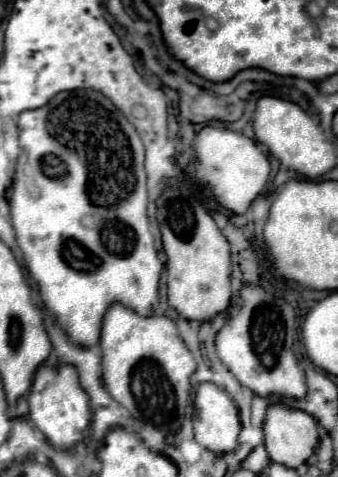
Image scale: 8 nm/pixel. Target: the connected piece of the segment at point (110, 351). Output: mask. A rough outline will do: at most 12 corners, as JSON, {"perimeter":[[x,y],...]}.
{"perimeter":[[113,303],[101,379],[131,417],[179,431],[197,365],[169,317]]}

